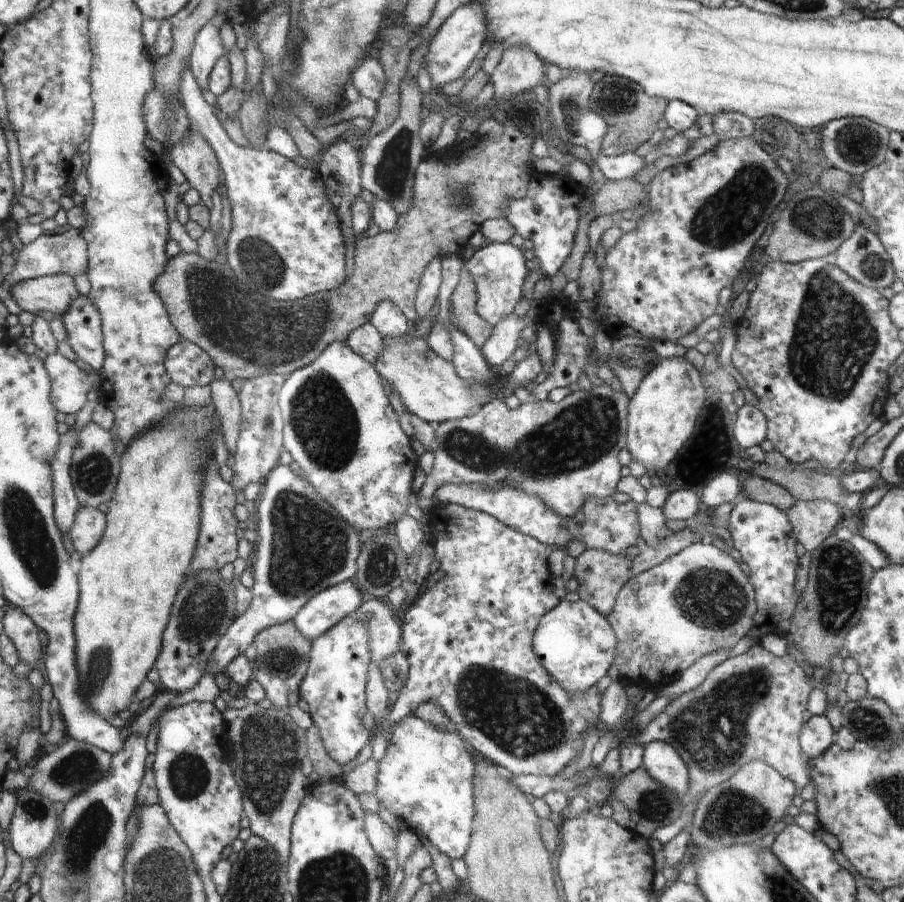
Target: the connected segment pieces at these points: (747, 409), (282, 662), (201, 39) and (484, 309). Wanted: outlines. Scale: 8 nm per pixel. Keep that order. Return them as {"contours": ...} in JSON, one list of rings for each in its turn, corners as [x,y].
{"contours":[[[[746,403],[736,413],[733,424],[734,440],[744,449],[766,446],[767,420],[756,406]]],[[[293,621],[269,626],[253,641],[256,656],[251,662],[252,669],[254,672],[266,670],[285,680],[295,674],[300,661],[309,656],[311,643]]],[[[212,22],[206,24],[198,34],[192,53],[192,72],[201,88],[209,88],[213,70],[227,52],[220,36],[220,27]]],[[[487,243],[476,249],[463,267],[477,283],[477,313],[493,327],[510,316],[522,296],[522,282],[528,276],[526,258],[522,256],[520,248],[514,248],[508,243]]]]}

